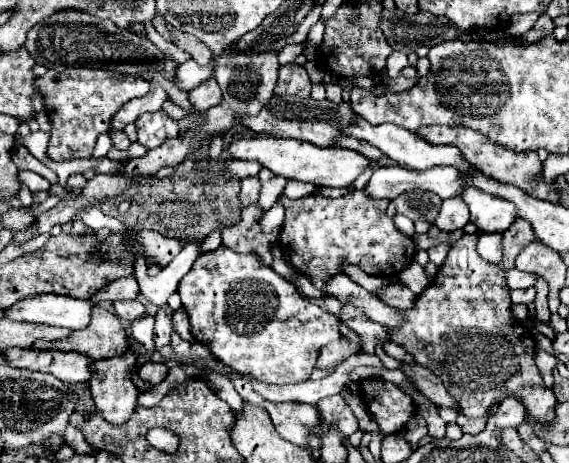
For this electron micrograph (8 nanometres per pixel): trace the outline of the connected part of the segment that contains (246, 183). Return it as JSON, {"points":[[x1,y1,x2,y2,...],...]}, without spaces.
{"points":[[257,176,243,178,241,180,241,194,239,194,239,200,243,202,243,206,249,206,249,204,257,202,259,190,261,190,261,182,259,182]]}

